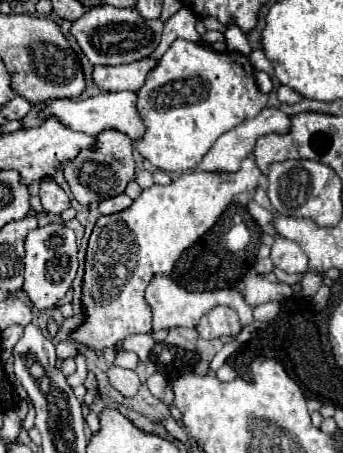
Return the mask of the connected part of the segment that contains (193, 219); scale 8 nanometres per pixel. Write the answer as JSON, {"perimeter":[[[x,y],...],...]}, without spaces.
{"perimeter":[[[243,159],[241,169],[235,175],[211,175],[207,171],[193,171],[181,175],[177,181],[161,187],[153,185],[141,193],[133,205],[121,213],[101,215],[95,223],[87,245],[85,257],[85,275],[83,275],[83,291],[81,291],[81,309],[85,311],[85,319],[71,331],[71,339],[101,353],[107,347],[115,347],[129,335],[149,333],[151,331],[151,307],[145,301],[145,289],[155,275],[169,275],[173,263],[179,255],[191,247],[201,235],[205,235],[213,223],[219,219],[223,209],[231,203],[233,195],[243,191],[253,191],[257,187],[261,171],[253,159]]]}

